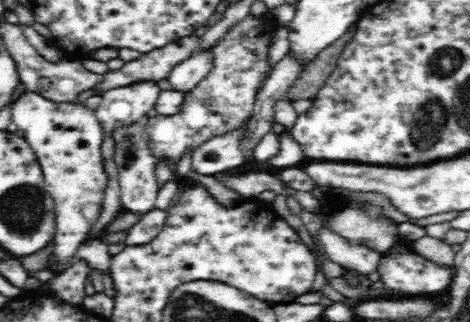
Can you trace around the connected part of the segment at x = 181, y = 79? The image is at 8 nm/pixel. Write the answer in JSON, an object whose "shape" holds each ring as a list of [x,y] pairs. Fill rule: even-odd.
{"shape":[[[199,50],[171,69],[166,79],[171,85],[171,90],[185,94],[198,86],[207,74],[211,74],[211,68],[213,68],[211,50]]]}

